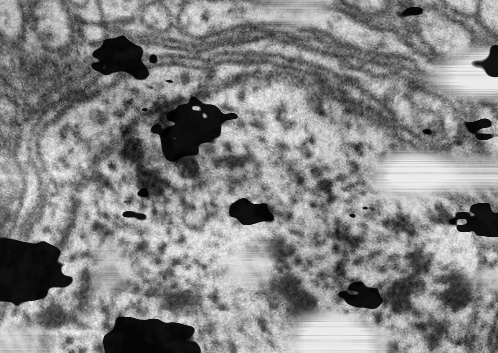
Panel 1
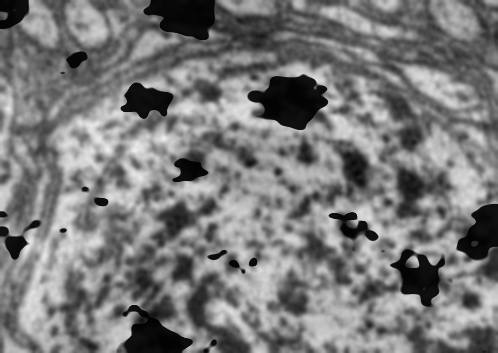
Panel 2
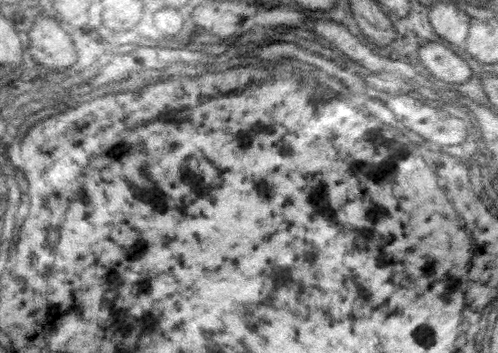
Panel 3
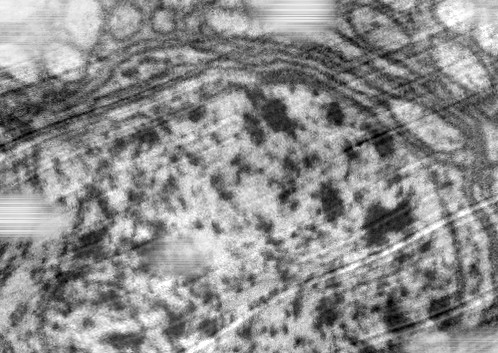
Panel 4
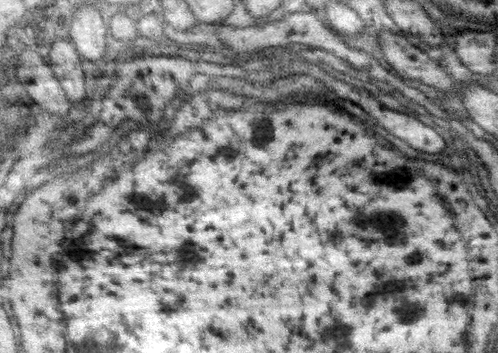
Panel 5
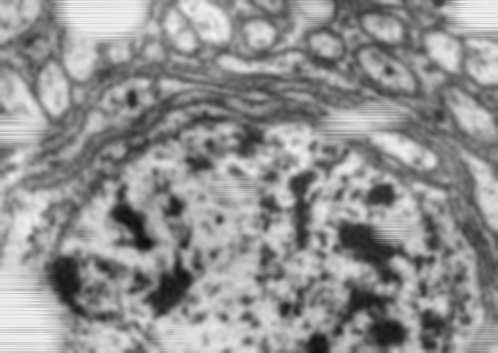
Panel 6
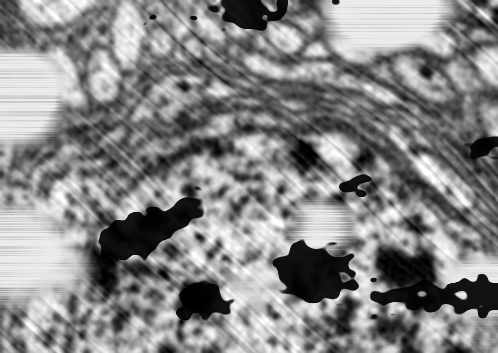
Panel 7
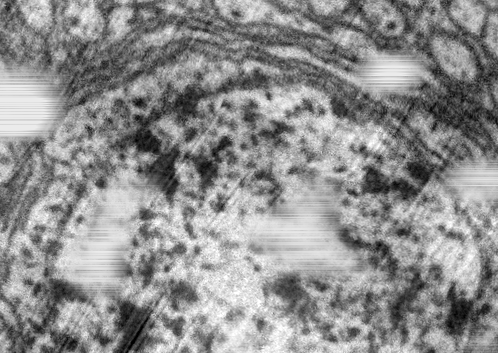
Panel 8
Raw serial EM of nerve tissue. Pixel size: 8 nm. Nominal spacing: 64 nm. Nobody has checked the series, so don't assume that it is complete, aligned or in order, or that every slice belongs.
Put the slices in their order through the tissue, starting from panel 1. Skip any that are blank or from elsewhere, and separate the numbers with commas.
1, 8, 3, 2, 4, 7, 6, 5

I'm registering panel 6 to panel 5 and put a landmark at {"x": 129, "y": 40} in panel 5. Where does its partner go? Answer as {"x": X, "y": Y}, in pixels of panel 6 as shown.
{"x": 128, "y": 66}

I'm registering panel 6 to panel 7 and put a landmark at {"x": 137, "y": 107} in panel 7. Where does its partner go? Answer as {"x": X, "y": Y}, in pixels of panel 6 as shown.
{"x": 88, "y": 111}

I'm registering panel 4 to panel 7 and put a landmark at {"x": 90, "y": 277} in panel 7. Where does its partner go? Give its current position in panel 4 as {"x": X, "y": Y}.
{"x": 75, "y": 256}

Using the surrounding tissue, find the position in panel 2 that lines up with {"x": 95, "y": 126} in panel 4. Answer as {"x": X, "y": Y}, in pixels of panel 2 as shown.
{"x": 115, "y": 112}

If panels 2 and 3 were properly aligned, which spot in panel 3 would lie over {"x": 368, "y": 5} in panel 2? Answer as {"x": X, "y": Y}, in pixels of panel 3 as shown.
{"x": 367, "y": 38}

